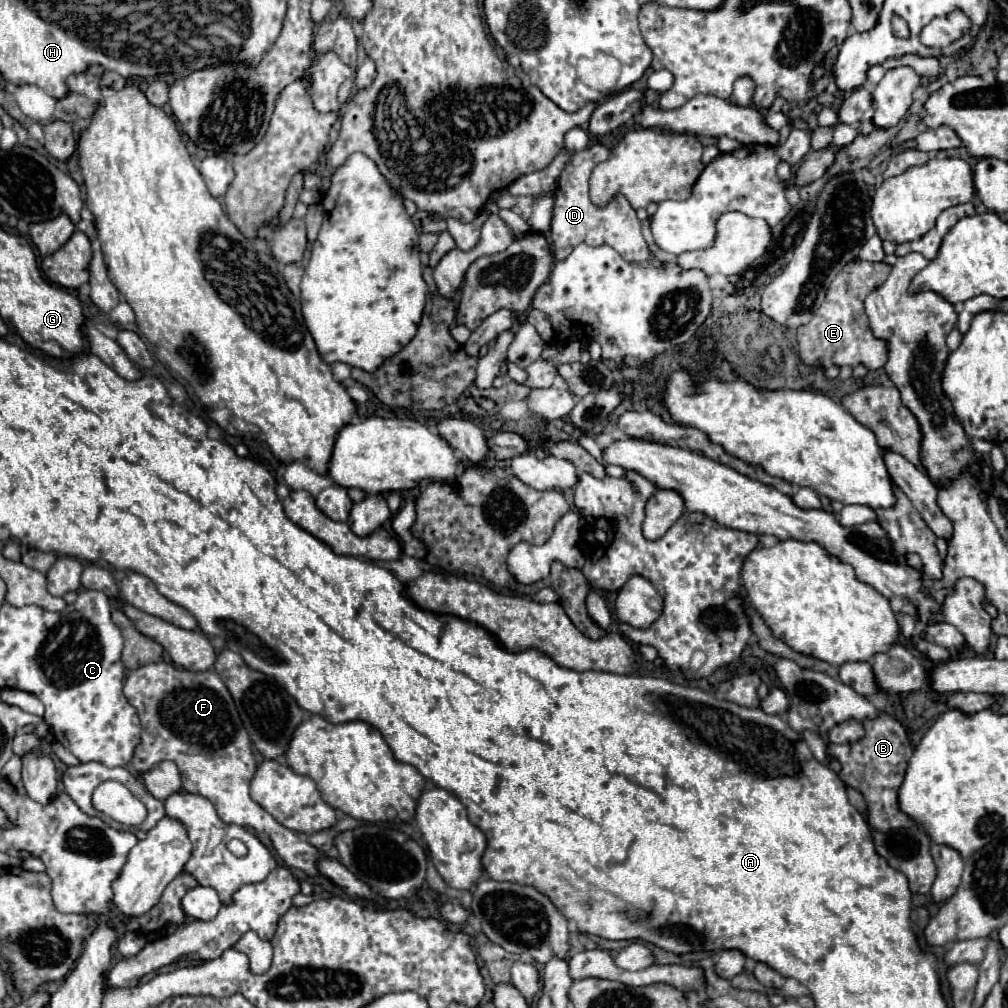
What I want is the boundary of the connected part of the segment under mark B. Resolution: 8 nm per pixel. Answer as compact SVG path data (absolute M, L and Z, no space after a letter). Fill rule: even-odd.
M879 714L877 718L863 720L865 736L859 742L853 744L829 744L827 746L827 762L831 758L837 758L841 762L839 778L845 782L845 786L855 788L863 794L867 808L869 808L869 826L873 830L897 830L897 828L913 828L915 822L899 810L897 792L903 782L907 762L913 754L913 748L909 744L905 728L891 718L889 714ZM883 804L885 804L885 816L883 816Z

